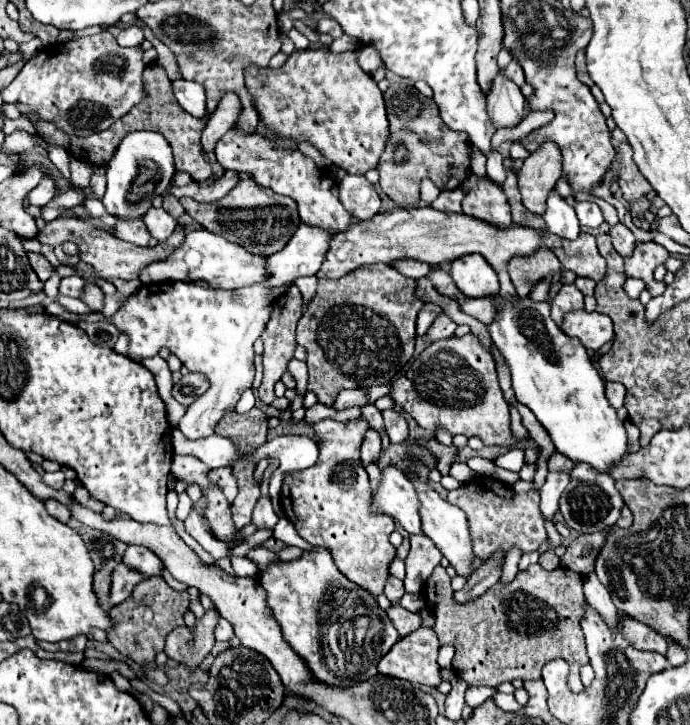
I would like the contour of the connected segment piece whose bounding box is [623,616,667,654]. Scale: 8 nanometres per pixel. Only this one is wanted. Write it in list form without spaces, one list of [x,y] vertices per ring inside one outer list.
[[[625,616],[625,620],[623,620],[623,632],[625,632],[625,638],[635,648],[653,650],[653,652],[659,652],[659,654],[667,652],[667,640],[663,640],[663,636],[659,636],[649,626],[645,626],[645,624],[629,618],[629,616]]]

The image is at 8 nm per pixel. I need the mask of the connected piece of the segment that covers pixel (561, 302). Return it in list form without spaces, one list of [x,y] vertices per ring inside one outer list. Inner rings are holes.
[[[563,284],[551,304],[551,318],[557,324],[561,324],[561,320],[569,310],[579,310],[579,308],[583,308],[583,294],[577,290],[575,284]]]

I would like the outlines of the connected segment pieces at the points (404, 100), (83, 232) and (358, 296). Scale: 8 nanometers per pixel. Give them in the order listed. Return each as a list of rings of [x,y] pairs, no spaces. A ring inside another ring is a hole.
[[[391,84],[385,92],[385,104],[387,104],[387,118],[389,118],[389,140],[385,144],[385,152],[379,160],[379,186],[381,190],[399,206],[413,206],[419,202],[419,184],[423,178],[429,178],[439,190],[455,190],[463,186],[463,182],[471,174],[471,142],[465,132],[457,132],[445,126],[445,122],[439,116],[437,104],[433,98],[423,96],[415,86],[411,84]]]
[[[59,216],[57,220],[53,222],[47,222],[45,228],[39,230],[39,236],[37,240],[41,244],[49,244],[49,246],[59,246],[63,242],[73,242],[77,244],[79,248],[79,260],[89,264],[97,276],[101,276],[103,280],[115,280],[115,278],[121,278],[121,280],[135,280],[139,276],[139,270],[155,260],[163,260],[163,256],[167,252],[173,252],[177,248],[177,244],[181,244],[181,240],[185,238],[185,232],[183,228],[179,226],[167,240],[159,242],[157,246],[153,248],[141,248],[141,246],[135,246],[135,244],[129,244],[125,240],[119,240],[117,236],[109,234],[107,230],[95,226],[93,222],[87,222],[87,220],[81,220],[81,218],[75,218],[75,216]]]
[[[373,264],[343,276],[341,280],[319,280],[317,296],[307,314],[297,324],[297,344],[307,350],[309,384],[307,390],[317,396],[319,404],[333,406],[337,394],[345,388],[369,388],[389,384],[415,352],[415,320],[423,300],[415,296],[417,280],[399,274],[389,264]]]

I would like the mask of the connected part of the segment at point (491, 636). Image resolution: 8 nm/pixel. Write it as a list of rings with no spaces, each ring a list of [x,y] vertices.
[[[533,564],[529,566],[529,570],[519,572],[511,584],[507,586],[495,584],[493,588],[489,588],[489,592],[485,592],[485,596],[479,596],[477,600],[473,600],[473,604],[459,606],[453,600],[453,588],[449,586],[449,576],[445,568],[437,566],[423,586],[423,598],[427,600],[427,606],[431,608],[437,620],[435,632],[441,644],[455,644],[453,670],[469,686],[497,688],[501,682],[511,682],[515,678],[537,680],[545,662],[553,658],[563,658],[571,666],[568,685],[575,692],[581,690],[579,668],[589,662],[589,656],[585,650],[585,640],[583,640],[583,632],[579,624],[581,612],[583,612],[583,580],[581,576],[577,576],[577,572],[569,572],[567,568],[557,568],[553,572],[547,572],[539,564]]]

